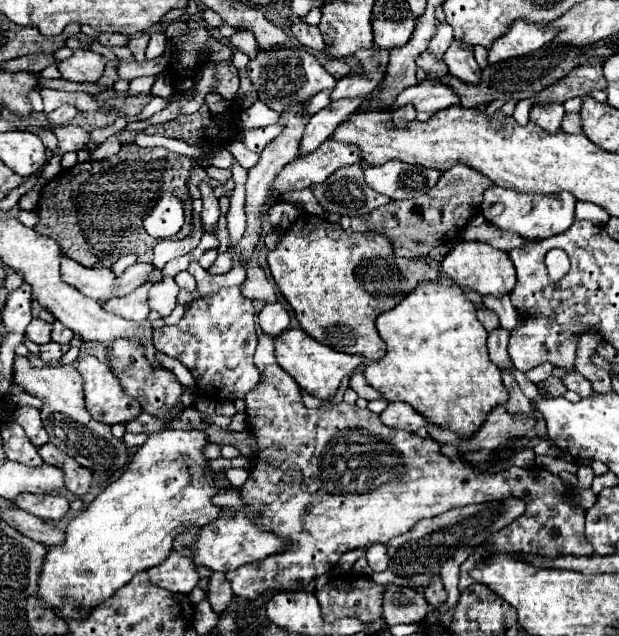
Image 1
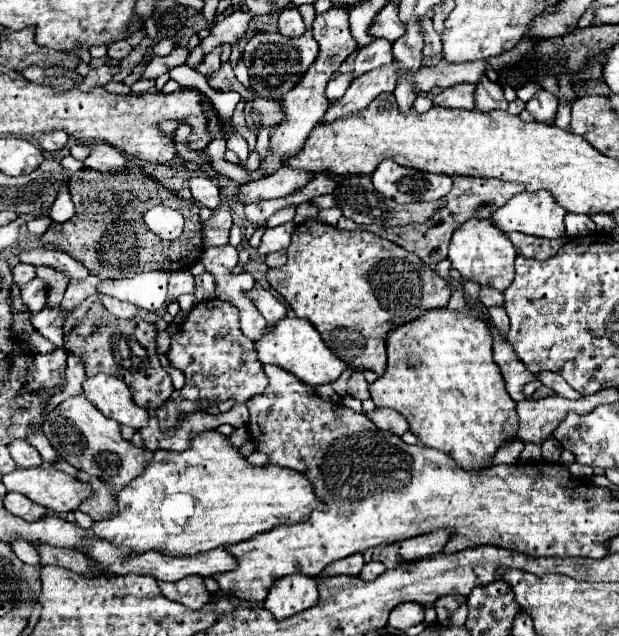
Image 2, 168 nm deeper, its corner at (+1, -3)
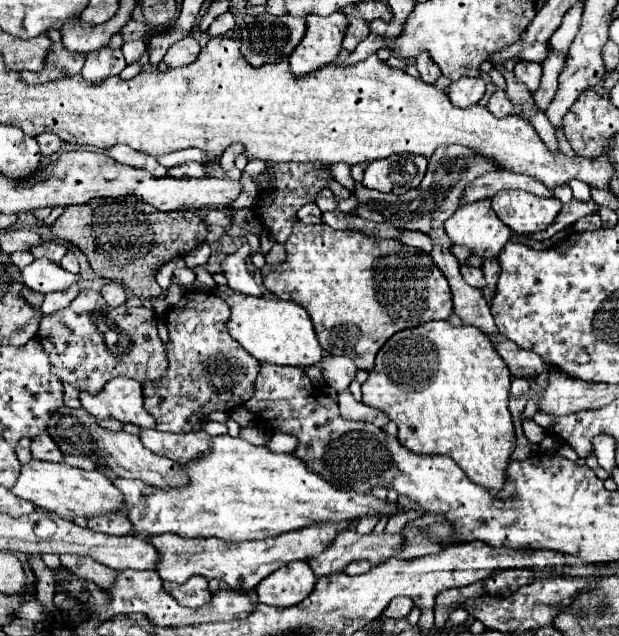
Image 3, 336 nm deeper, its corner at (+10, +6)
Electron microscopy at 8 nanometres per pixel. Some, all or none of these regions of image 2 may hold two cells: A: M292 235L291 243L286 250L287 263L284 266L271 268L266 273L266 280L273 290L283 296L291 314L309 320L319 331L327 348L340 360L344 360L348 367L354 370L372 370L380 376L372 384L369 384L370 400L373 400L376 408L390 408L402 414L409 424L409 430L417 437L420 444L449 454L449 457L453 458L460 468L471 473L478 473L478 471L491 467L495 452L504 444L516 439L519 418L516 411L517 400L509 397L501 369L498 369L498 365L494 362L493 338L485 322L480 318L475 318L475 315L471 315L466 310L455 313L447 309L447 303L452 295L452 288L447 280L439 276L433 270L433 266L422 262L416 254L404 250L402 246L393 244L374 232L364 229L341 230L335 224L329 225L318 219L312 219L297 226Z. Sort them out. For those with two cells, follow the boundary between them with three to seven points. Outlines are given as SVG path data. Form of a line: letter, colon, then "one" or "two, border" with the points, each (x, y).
A: two, border (446, 307), (426, 310), (416, 319), (397, 326), (386, 336), (386, 366), (380, 377)

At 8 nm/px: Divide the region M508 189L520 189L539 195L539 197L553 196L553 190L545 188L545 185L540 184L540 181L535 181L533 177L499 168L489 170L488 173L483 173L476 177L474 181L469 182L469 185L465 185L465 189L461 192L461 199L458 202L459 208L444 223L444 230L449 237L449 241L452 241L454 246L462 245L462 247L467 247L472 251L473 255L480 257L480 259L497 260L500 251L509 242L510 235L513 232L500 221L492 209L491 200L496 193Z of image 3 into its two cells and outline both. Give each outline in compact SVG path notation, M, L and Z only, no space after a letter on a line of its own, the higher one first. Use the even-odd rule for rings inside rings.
M496 168L465 185L458 204L464 206L477 201L492 200L496 193L508 189L520 189L539 197L553 196L553 190L545 188L545 185L535 181L533 177Z
M491 200L477 201L459 206L456 212L444 223L444 230L453 245L462 245L472 251L473 255L483 260L497 260L504 245L509 242L512 231L496 215Z

